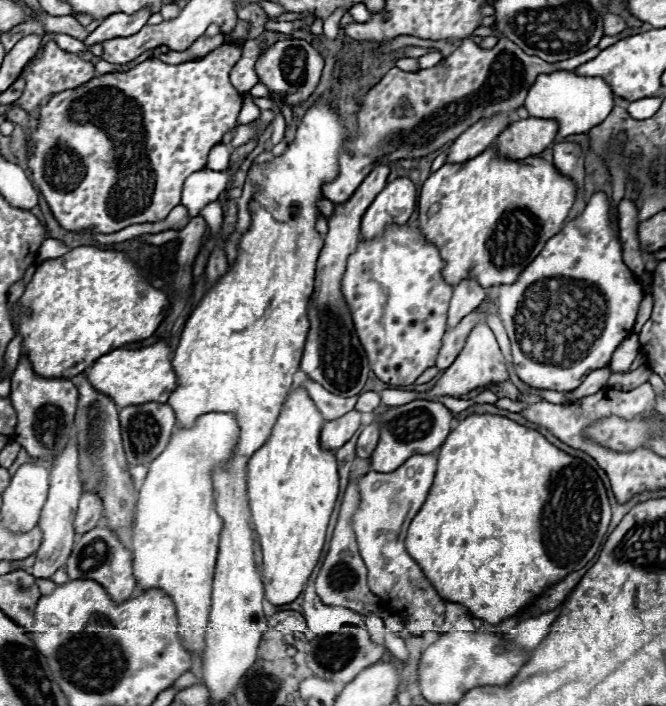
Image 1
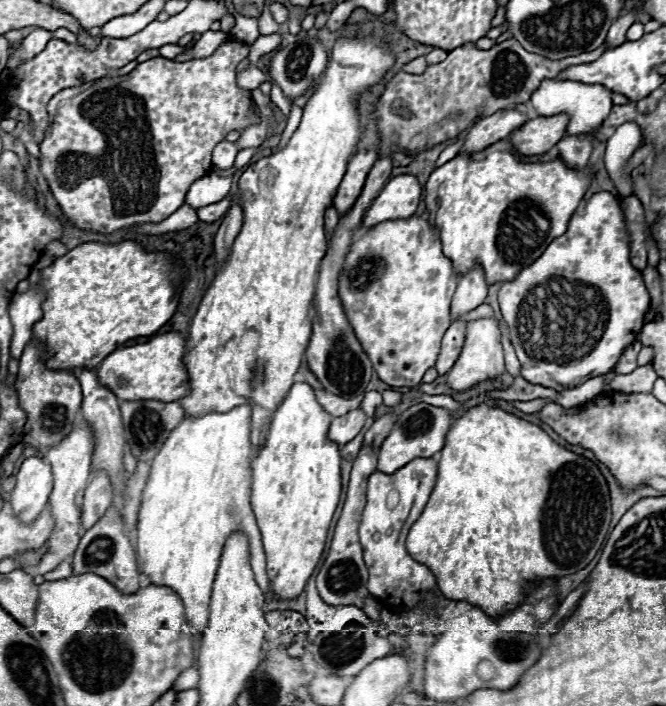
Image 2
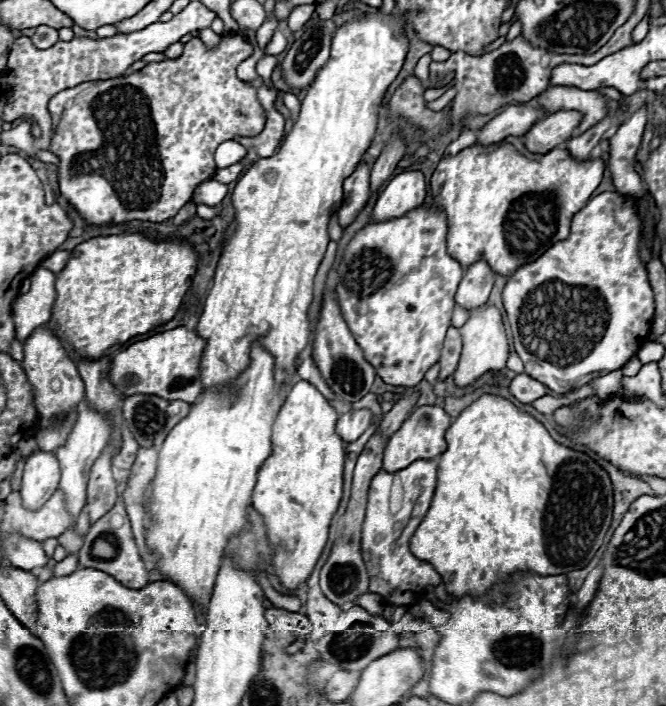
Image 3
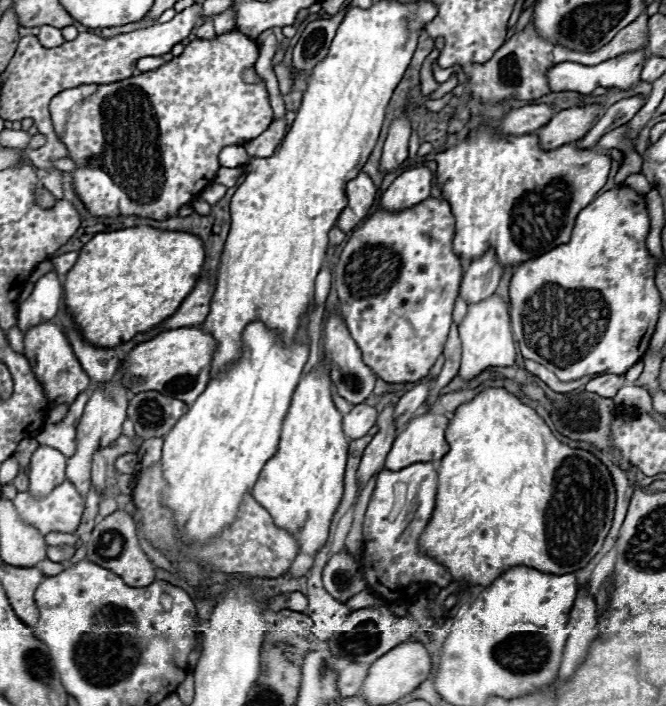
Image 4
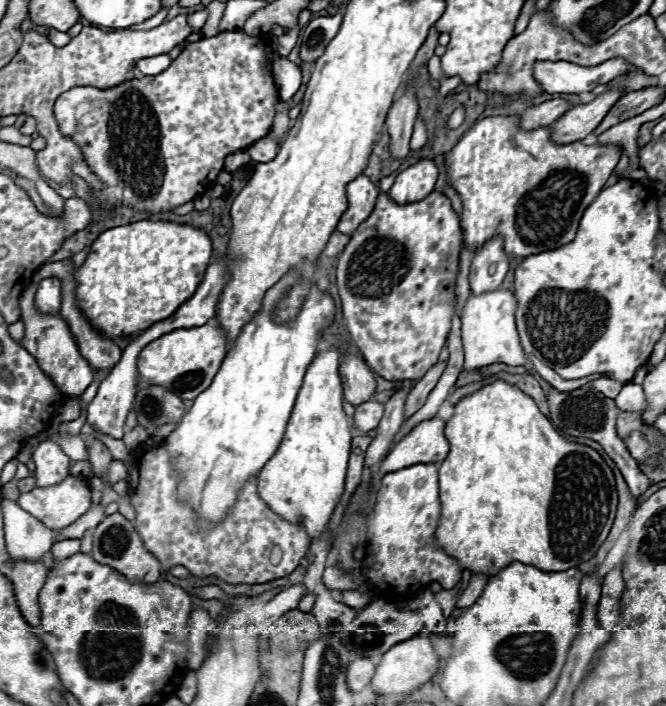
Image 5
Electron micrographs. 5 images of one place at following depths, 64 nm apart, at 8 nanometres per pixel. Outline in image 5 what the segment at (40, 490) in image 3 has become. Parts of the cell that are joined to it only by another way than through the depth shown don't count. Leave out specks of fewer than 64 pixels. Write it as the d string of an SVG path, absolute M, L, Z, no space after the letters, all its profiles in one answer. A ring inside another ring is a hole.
M50 440L40 442L34 448L32 460L36 464L34 470L34 480L36 486L54 486L58 482L62 482L62 478L68 476L68 468L70 468L70 458L62 452L62 448Z

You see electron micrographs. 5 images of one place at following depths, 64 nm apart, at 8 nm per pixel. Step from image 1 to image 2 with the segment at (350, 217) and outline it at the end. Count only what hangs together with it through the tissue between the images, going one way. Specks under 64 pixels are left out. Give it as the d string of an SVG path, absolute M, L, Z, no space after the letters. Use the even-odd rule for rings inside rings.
M380 158L376 160L374 168L370 170L366 184L362 188L362 194L358 196L358 200L354 202L354 206L340 216L334 234L328 242L328 250L326 256L320 262L320 274L318 274L318 284L316 284L316 296L314 296L314 320L312 320L312 336L310 336L310 344L306 348L306 366L314 372L314 376L318 378L318 382L332 394L342 396L342 398L354 398L354 396L362 396L366 390L366 384L370 382L372 376L372 364L366 356L366 352L362 350L360 342L356 340L356 334L352 332L352 326L346 318L346 312L342 308L340 296L338 296L338 278L342 272L342 262L346 258L346 254L350 252L350 246L354 242L354 236L360 228L362 216L366 212L366 208L372 204L372 200L378 196L378 190L382 190L382 186L388 182L388 176L392 172L392 158Z

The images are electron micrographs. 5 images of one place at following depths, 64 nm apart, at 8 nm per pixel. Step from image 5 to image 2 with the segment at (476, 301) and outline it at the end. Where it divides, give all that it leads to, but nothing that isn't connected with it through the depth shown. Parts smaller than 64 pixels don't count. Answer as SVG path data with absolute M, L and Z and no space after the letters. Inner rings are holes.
M478 318L474 322L468 324L466 328L466 342L464 348L460 352L460 358L456 360L456 364L452 366L452 370L446 374L446 384L454 390L454 392L464 392L484 380L496 378L500 374L504 374L504 352L502 352L502 342L500 342L500 332L498 326L494 324L494 320L490 318Z

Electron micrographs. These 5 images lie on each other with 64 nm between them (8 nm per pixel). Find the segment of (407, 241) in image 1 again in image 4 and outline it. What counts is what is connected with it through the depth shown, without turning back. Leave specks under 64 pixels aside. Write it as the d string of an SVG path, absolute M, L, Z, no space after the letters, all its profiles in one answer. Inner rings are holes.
M426 198L402 212L376 210L360 228L354 230L338 258L334 280L342 318L362 350L364 362L378 378L390 384L422 380L442 354L462 280L462 266L460 258L452 252L452 238L454 216L450 212L450 204L442 198Z

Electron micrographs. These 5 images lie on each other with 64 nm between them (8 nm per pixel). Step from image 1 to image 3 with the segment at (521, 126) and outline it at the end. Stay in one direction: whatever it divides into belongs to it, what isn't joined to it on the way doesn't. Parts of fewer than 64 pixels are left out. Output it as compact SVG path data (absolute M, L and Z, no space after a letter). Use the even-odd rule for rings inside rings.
M560 110L552 116L540 118L524 136L526 150L534 150L536 154L546 154L554 146L564 144L574 136L574 130L580 124L580 112L576 110Z

